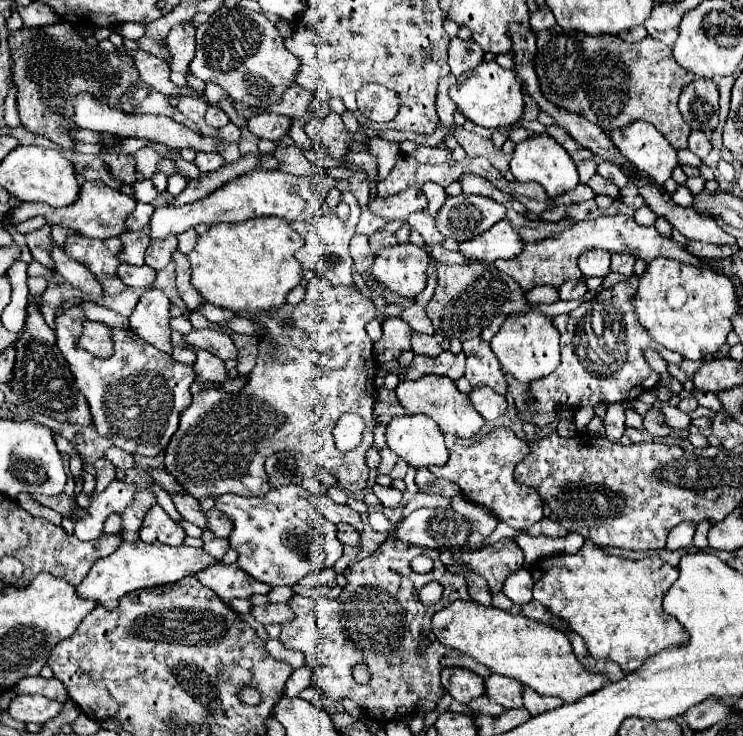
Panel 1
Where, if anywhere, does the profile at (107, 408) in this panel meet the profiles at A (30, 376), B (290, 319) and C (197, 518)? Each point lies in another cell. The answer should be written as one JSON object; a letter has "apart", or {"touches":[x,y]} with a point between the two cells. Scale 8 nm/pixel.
{"A":{"touches":[73,377]},"B":{"touches":[178,424]},"C":"apart"}

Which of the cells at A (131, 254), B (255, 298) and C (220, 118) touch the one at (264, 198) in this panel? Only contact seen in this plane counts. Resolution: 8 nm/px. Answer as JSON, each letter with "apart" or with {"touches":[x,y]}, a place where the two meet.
{"A":{"touches":[148,235]},"B":{"touches":[250,218]},"C":"apart"}

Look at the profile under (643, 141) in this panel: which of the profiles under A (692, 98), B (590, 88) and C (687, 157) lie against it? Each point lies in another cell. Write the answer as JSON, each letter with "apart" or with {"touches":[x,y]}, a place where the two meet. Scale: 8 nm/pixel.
{"A":"apart","B":{"touches":[653,126]},"C":{"touches":[676,157]}}

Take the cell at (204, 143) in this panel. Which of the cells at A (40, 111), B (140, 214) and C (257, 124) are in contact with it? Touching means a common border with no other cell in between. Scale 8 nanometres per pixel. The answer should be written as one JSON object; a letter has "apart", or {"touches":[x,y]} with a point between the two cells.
{"A":{"touches":[94,99]},"B":"apart","C":"apart"}

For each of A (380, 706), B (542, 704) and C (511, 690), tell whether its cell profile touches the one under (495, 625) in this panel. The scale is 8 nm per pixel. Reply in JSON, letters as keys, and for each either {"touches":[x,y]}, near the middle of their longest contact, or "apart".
{"A":{"touches":[451,647]},"B":{"touches":[544,694]},"C":{"touches":[508,676]}}

